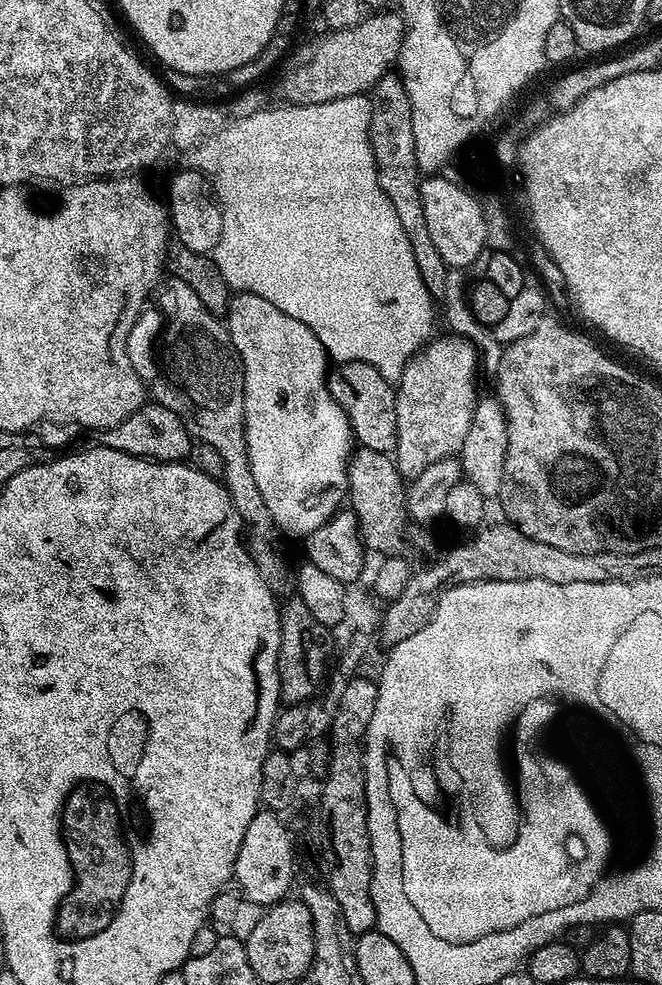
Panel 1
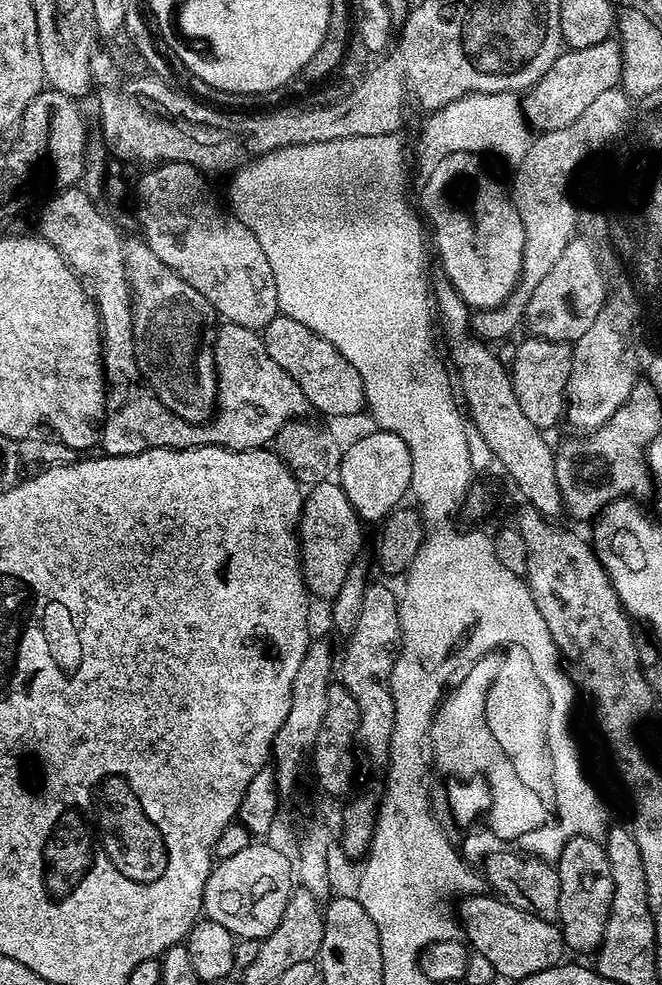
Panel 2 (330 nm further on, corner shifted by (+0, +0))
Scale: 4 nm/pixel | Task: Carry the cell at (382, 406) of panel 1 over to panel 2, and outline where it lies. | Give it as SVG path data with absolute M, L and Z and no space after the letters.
M283 314L275 316L262 330L262 339L266 354L270 354L270 358L298 382L298 390L302 390L313 409L328 416L356 416L365 411L364 379L346 358L342 358L342 354L338 354L338 350L334 350L334 346L330 346L330 342L321 340L309 328Z

